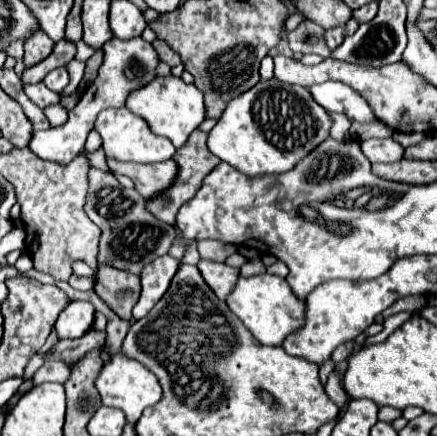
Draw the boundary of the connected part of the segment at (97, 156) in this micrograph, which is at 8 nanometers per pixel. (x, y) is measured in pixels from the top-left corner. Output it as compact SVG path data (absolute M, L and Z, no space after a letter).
M98 149L98 151L94 151L94 153L86 153L86 157L88 157L88 161L90 161L92 167L98 167L98 169L102 169L102 171L110 171L108 165L106 165L106 157L104 157L102 149Z

